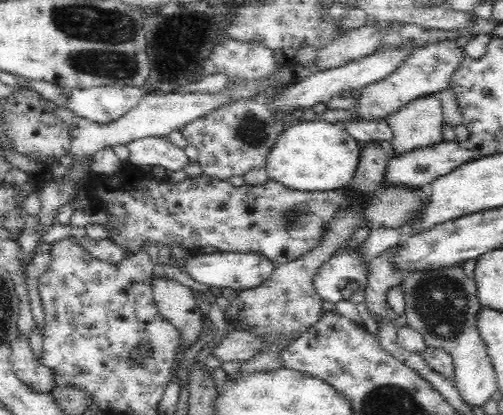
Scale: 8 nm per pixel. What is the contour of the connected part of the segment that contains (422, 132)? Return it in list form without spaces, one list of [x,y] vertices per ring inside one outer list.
[[[438,95],[416,98],[384,119],[391,130],[392,157],[446,142],[442,138],[445,120]]]

